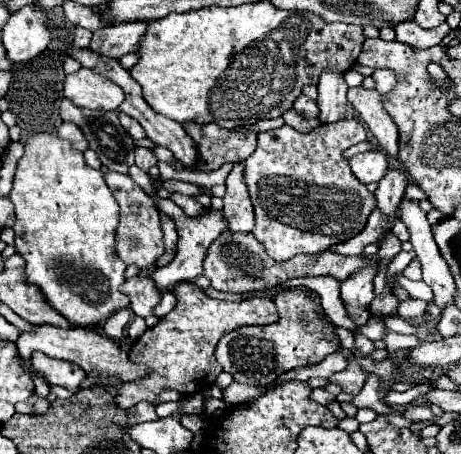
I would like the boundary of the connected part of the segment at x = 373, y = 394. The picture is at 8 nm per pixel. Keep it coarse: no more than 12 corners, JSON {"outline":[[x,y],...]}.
{"outline":[[366,373],[366,387],[352,399],[356,407],[390,413],[380,401],[380,379]]}

